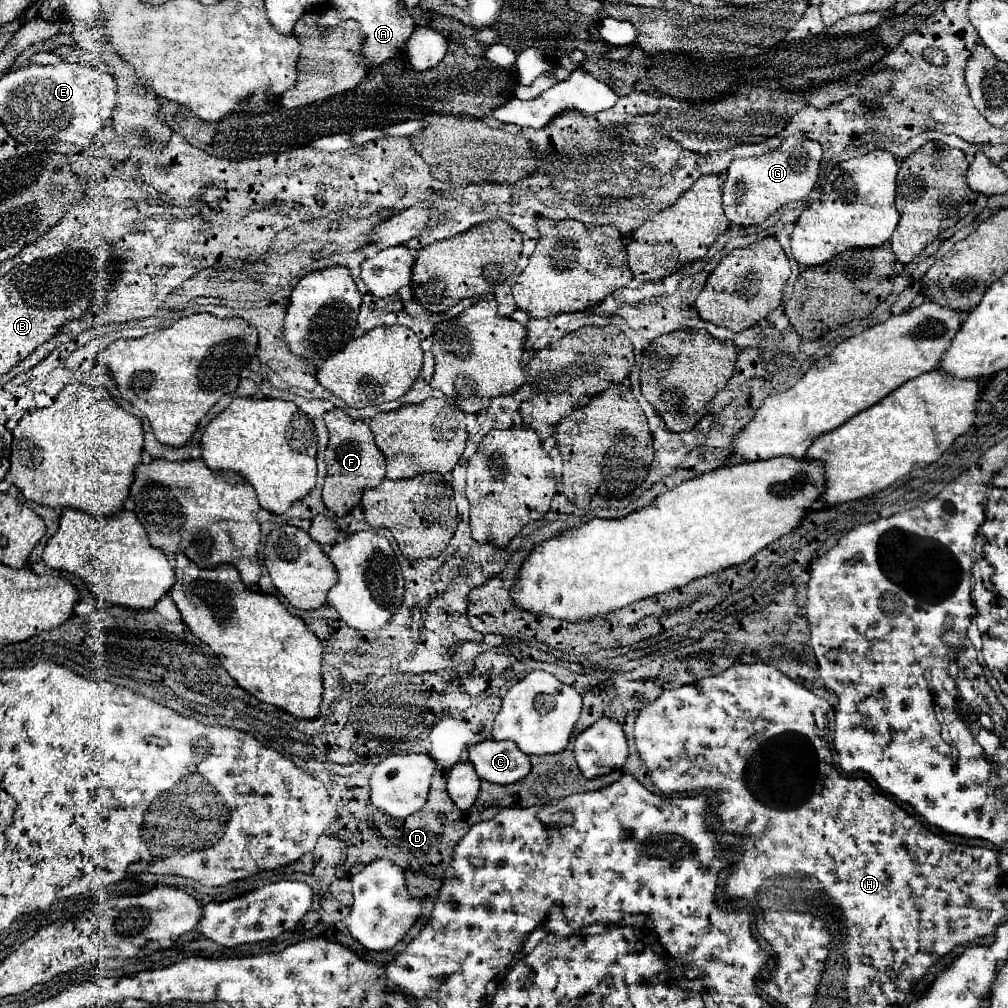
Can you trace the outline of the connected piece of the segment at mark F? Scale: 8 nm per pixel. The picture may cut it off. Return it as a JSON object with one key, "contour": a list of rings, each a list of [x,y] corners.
{"contour":[[[343,409],[325,413],[325,425],[329,429],[329,445],[325,451],[327,477],[323,485],[323,503],[331,513],[341,517],[361,503],[365,489],[377,487],[385,479],[385,457],[377,449],[369,425],[361,419],[351,419]]]}

